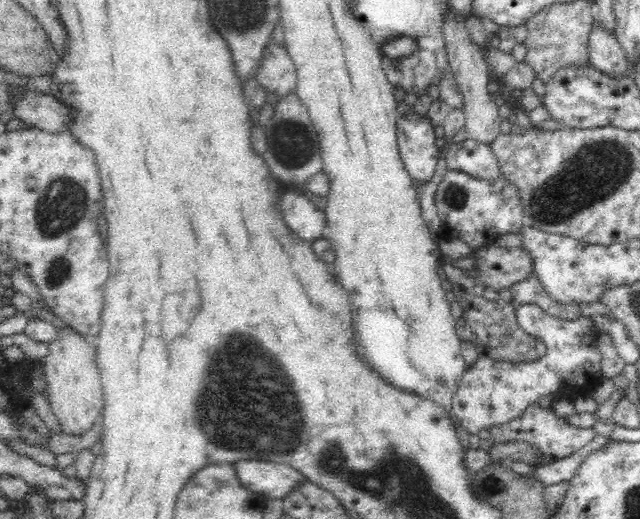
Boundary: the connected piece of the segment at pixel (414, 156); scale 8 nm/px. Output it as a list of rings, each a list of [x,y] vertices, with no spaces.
[[[411,113],[408,117],[397,118],[397,144],[401,158],[411,178],[420,183],[429,182],[436,170],[439,148],[435,147],[433,127],[427,115]]]

